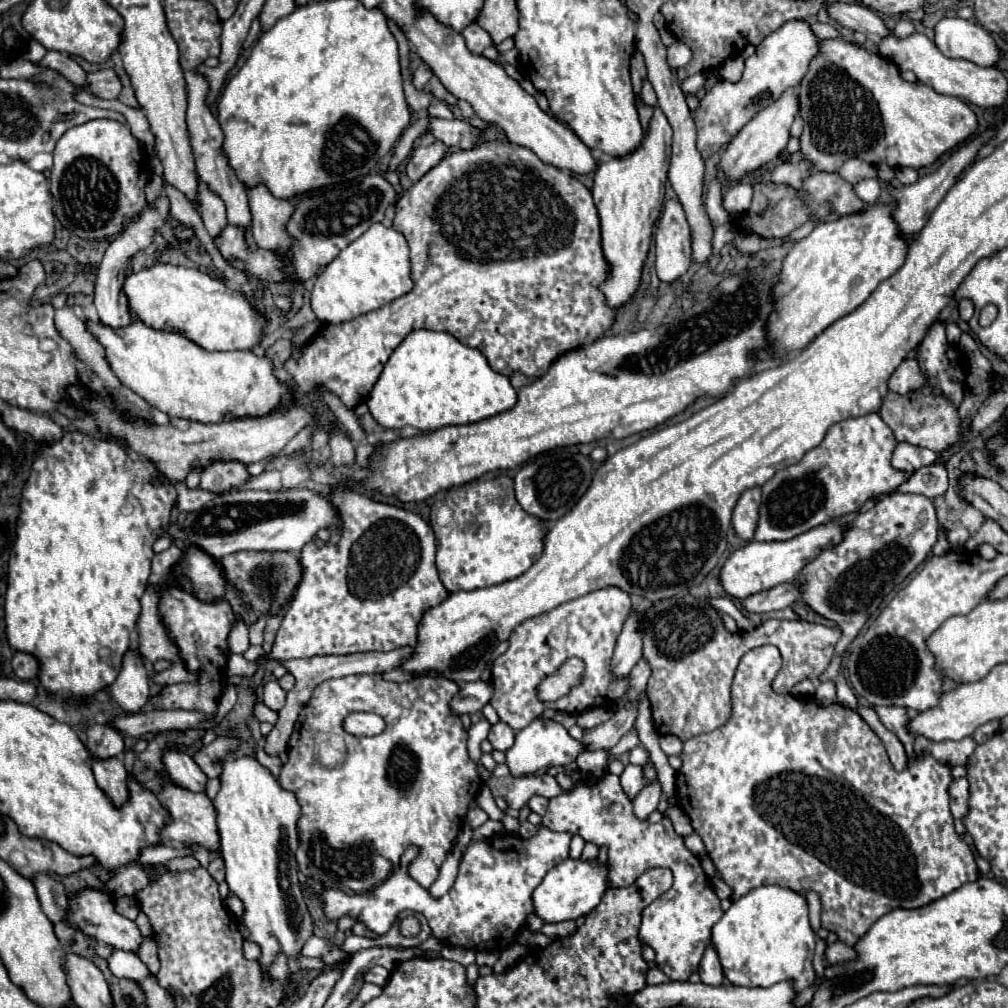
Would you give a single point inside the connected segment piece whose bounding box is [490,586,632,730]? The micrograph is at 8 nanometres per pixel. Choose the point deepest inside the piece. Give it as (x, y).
(587, 627)

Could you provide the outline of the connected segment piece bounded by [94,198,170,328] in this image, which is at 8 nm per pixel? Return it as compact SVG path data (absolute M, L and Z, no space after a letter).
M158 198L156 204L144 208L138 214L138 218L128 220L122 234L108 246L108 250L106 250L100 266L98 266L98 276L96 276L96 284L94 284L94 306L98 310L98 318L104 326L122 328L122 326L128 326L132 322L132 316L128 314L128 302L126 302L126 296L122 292L122 282L126 276L126 264L132 258L132 254L136 254L138 250L144 250L152 242L152 236L162 226L168 212L170 212L168 198Z

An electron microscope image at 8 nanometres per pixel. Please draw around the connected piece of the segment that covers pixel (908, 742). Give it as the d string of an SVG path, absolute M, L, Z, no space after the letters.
M874 706L880 722L890 730L894 732L902 744L904 744L905 751L909 757L913 755L914 748L914 736L908 734L906 730L906 722L908 722L908 716L906 716L906 710L900 708L900 706Z

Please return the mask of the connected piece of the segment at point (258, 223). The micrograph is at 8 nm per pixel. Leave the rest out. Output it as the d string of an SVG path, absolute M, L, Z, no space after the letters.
M264 186L248 190L248 200L250 200L250 212L252 212L252 236L256 246L262 250L286 250L286 246L294 246L294 238L286 234L286 222L294 212L294 204L288 200L274 198Z

